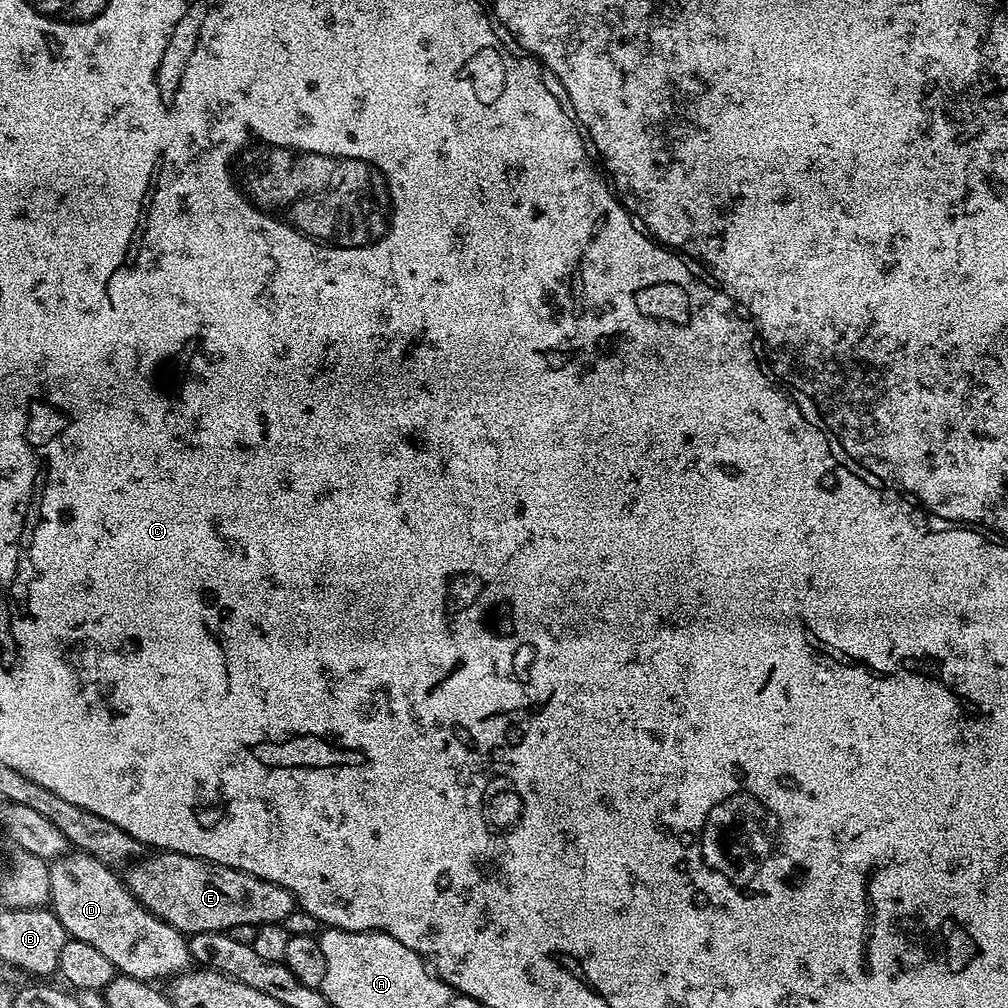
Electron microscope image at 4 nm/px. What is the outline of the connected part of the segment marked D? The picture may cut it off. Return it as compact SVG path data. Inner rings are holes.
M69 850L65 856L59 856L57 860L51 861L48 869L52 891L50 907L55 912L58 922L62 922L71 939L87 942L88 945L95 946L103 956L110 958L117 973L139 980L160 982L156 980L167 981L189 967L190 957L185 933L162 922L162 918L150 914L150 910L146 910L140 905L138 898L134 898L134 894L121 877L112 873L115 871L109 865L98 862L98 858L85 852Z

